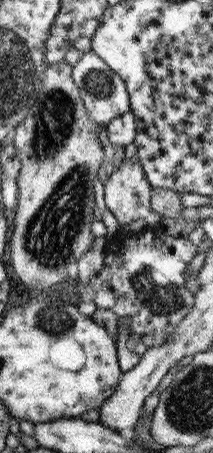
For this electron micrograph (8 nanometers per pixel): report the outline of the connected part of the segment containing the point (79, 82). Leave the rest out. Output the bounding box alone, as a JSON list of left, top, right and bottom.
[71,53,129,123]

